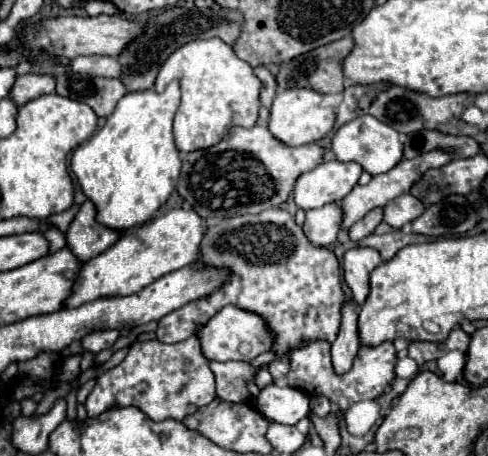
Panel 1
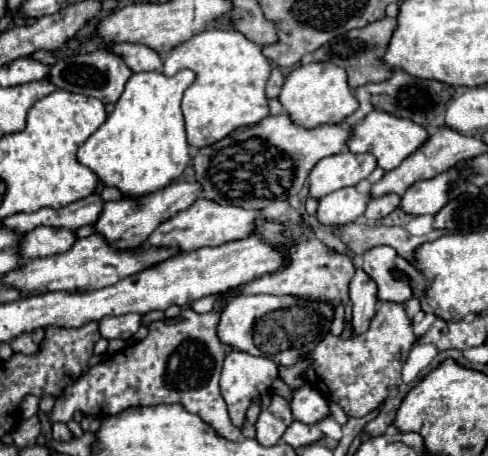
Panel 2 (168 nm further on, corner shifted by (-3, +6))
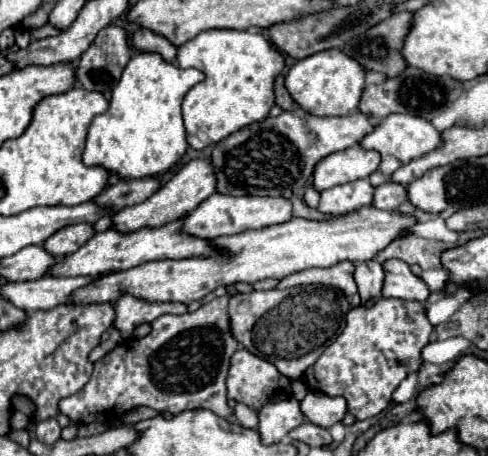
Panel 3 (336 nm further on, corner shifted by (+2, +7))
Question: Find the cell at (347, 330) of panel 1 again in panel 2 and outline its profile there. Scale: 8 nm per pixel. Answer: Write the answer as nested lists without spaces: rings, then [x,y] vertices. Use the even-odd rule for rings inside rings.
[[[356,269],[356,275],[350,283],[350,301],[354,333],[364,333],[376,313],[378,303],[378,287],[364,269]]]

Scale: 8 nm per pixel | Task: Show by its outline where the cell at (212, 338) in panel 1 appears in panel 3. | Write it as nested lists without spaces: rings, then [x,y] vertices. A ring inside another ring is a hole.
[[[297,286],[289,290],[263,290],[263,292],[235,294],[229,300],[229,324],[231,324],[233,338],[241,346],[273,362],[283,376],[295,382],[321,356],[327,344],[333,342],[337,330],[338,333],[342,332],[345,323],[341,323],[339,314],[343,314],[341,310],[350,309],[348,298],[344,295],[339,297],[339,292],[329,286]]]

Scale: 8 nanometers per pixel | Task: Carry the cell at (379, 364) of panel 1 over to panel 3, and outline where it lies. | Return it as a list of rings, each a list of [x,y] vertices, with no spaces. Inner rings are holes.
[[[381,298],[373,308],[353,308],[347,312],[345,330],[337,336],[337,340],[325,348],[319,360],[313,364],[313,378],[307,374],[307,384],[315,392],[323,392],[327,396],[341,396],[347,400],[347,412],[355,416],[355,420],[365,420],[377,416],[391,402],[393,390],[405,380],[409,374],[417,372],[421,366],[421,348],[431,340],[433,326],[425,316],[425,308],[421,302],[405,302],[395,298]]]

